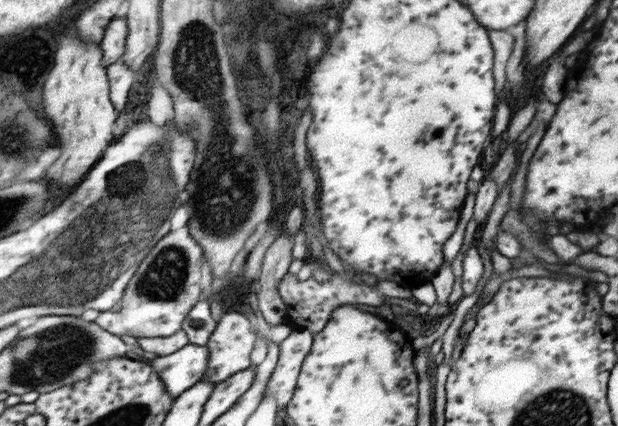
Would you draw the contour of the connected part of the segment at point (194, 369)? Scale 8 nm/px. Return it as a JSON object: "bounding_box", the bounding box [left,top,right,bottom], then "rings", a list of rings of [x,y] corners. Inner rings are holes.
{"bounding_box":[141,343,211,399],"rings":[[[188,343],[172,354],[141,359],[162,375],[165,387],[176,399],[194,385],[205,379],[211,351],[205,345]]]}

